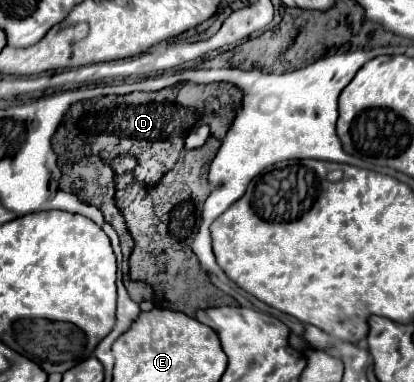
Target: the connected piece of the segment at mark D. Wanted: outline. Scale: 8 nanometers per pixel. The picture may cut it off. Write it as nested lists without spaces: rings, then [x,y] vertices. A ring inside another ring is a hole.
[[[179,83],[173,87],[165,87],[161,91],[151,93],[129,93],[129,95],[107,95],[83,103],[75,103],[65,115],[63,125],[53,135],[53,151],[57,153],[57,165],[63,173],[59,189],[75,193],[83,203],[95,205],[103,211],[107,223],[111,223],[119,235],[123,254],[123,283],[133,301],[141,303],[145,299],[153,299],[153,289],[147,283],[131,281],[129,276],[129,257],[133,251],[133,239],[125,227],[123,215],[115,207],[115,171],[111,167],[113,159],[119,155],[131,155],[137,159],[137,167],[133,175],[137,183],[143,187],[153,187],[161,181],[165,173],[169,173],[181,151],[185,149],[185,137],[191,129],[201,123],[211,123],[213,117],[213,137],[223,139],[237,109],[243,101],[243,91],[231,83],[211,83],[211,85],[195,85],[195,83]]]

